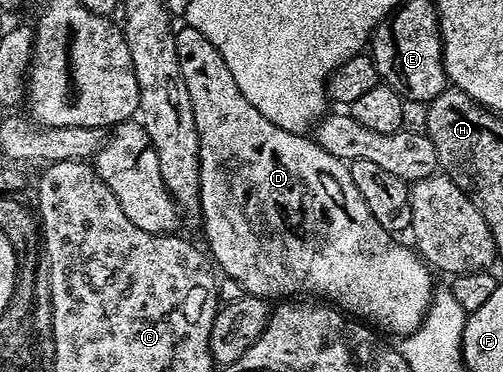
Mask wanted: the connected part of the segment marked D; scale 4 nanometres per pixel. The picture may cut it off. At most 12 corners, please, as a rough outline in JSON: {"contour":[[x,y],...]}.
{"contour":[[175,40],[213,263],[411,336],[436,285],[347,161]]}

